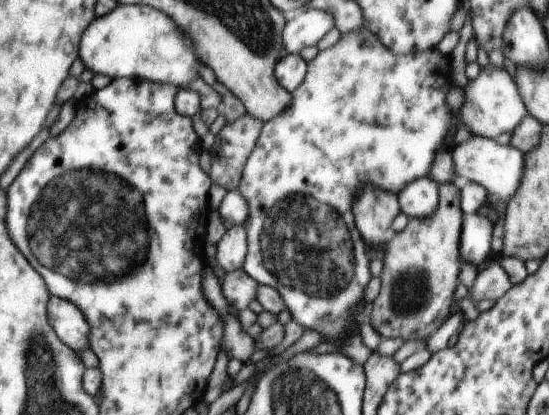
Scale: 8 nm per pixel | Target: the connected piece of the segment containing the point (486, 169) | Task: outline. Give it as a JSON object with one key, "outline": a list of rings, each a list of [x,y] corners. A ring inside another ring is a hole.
{"outline":[[[471,135],[460,143],[454,143],[451,150],[451,161],[456,180],[459,182],[474,182],[480,184],[487,191],[487,206],[497,214],[493,232],[491,232],[491,242],[489,251],[497,254],[501,251],[503,237],[503,218],[505,218],[505,206],[507,200],[513,196],[521,182],[523,174],[523,153],[515,150],[509,145],[499,145],[493,139]]]}

